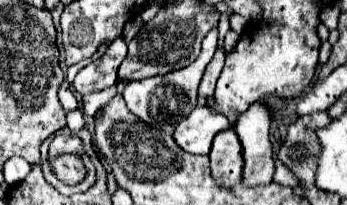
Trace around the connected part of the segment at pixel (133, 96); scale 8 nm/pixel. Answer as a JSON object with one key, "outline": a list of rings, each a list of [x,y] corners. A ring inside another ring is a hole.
{"outline":[[[215,26],[203,40],[203,50],[199,54],[199,58],[183,68],[183,70],[177,70],[177,72],[169,72],[165,76],[153,76],[153,78],[147,78],[147,80],[137,80],[137,82],[129,82],[127,88],[123,90],[123,98],[127,102],[127,108],[137,116],[141,118],[143,122],[149,122],[151,126],[159,128],[159,130],[165,130],[165,132],[173,132],[175,124],[189,116],[189,112],[197,106],[197,88],[201,84],[201,78],[203,78],[203,72],[205,72],[205,66],[211,62],[215,50],[217,50],[217,40],[219,40],[219,28]],[[163,86],[163,98],[157,100],[157,90]]]}

